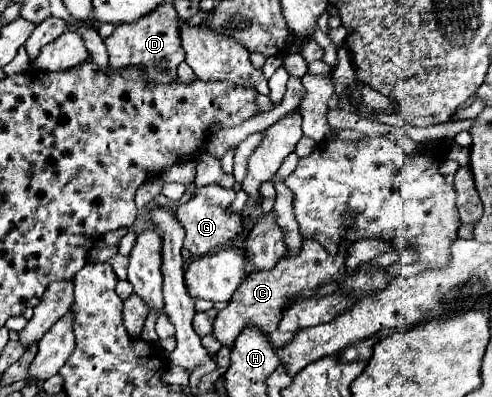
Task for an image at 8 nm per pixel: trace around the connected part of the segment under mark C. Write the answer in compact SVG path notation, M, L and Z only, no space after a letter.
M304 238L298 254L286 254L284 258L280 258L280 262L276 262L272 270L256 270L248 274L244 282L236 288L236 294L232 294L232 298L228 300L228 306L218 312L214 322L214 336L222 342L222 346L232 346L246 324L254 324L272 334L278 326L282 308L290 300L294 300L296 296L308 298L322 284L340 282L344 278L344 256L348 256L350 244L352 242L344 238L344 242L340 242L340 254L328 254L328 250L324 250L320 242L316 242L314 238Z

